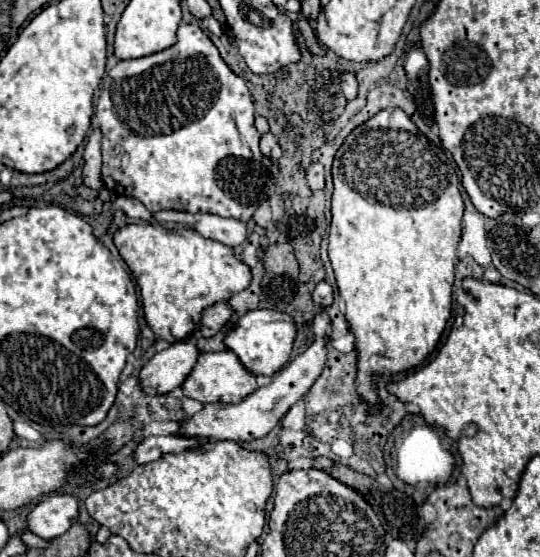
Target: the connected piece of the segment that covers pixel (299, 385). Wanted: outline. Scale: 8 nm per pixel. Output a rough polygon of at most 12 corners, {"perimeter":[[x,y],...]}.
{"perimeter":[[329,316],[315,342],[239,404],[203,404],[179,434],[255,440],[309,392],[327,362]]}

